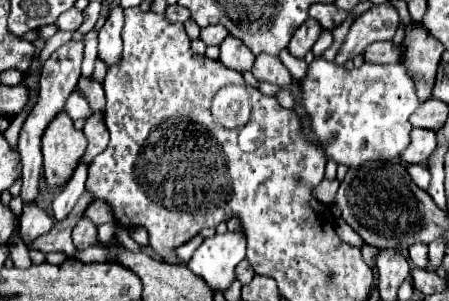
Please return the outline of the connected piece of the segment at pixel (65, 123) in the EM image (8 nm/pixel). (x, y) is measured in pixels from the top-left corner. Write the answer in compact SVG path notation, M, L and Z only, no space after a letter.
M62 112L42 136L43 172L46 186L62 186L70 180L80 156L86 150L86 136L74 130L72 118Z

